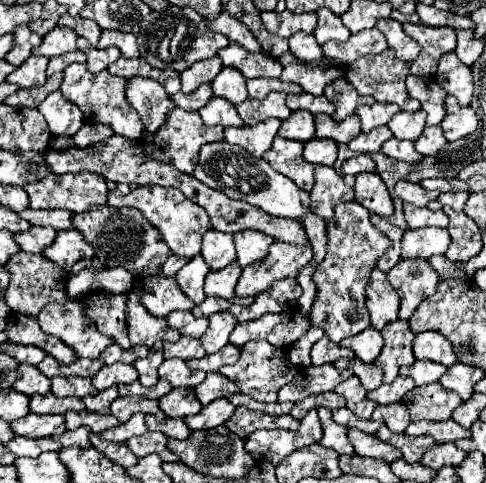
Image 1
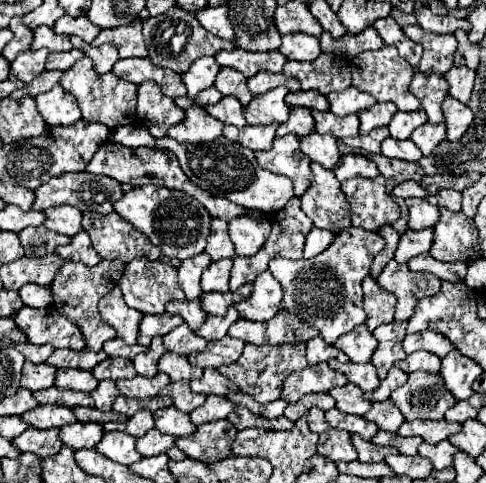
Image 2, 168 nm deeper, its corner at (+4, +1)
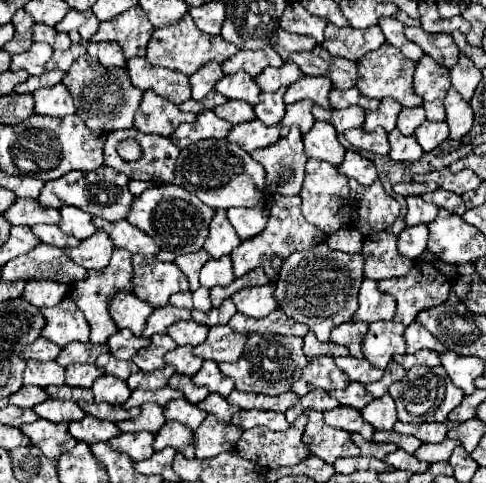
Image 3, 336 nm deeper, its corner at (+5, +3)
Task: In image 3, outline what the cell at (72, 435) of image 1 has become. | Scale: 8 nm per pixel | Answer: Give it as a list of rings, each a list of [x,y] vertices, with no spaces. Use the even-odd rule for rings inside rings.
[[[86,415],[84,419],[70,423],[70,435],[78,441],[92,445],[92,443],[98,443],[98,441],[108,441],[112,437],[118,437],[120,429],[112,421],[102,421],[102,419]]]

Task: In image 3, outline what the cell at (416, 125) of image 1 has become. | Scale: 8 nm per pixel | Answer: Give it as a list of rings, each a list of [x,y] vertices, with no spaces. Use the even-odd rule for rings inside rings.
[[[404,107],[398,115],[398,129],[402,135],[414,135],[414,131],[426,121],[424,107]]]

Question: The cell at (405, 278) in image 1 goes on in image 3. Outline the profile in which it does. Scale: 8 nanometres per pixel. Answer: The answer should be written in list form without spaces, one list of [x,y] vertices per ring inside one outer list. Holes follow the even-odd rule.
[[[414,265],[404,277],[378,281],[378,289],[396,299],[394,321],[410,325],[420,311],[444,303],[450,293],[450,279],[434,265]]]

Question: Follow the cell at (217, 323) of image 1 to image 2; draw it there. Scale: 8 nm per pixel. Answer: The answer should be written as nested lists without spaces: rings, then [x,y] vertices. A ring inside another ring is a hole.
[[[229,307],[227,315],[223,317],[215,317],[215,315],[209,315],[205,319],[205,323],[195,331],[197,337],[203,337],[205,341],[217,341],[217,339],[223,339],[227,335],[227,329],[239,319],[237,315],[237,309],[235,307]]]

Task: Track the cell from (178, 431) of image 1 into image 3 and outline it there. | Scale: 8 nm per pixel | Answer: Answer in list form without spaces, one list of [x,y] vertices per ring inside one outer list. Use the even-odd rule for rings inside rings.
[[[176,399],[176,401],[170,401],[166,407],[166,419],[170,421],[180,421],[182,425],[190,427],[190,429],[198,429],[200,423],[204,421],[206,413],[202,409],[198,409],[198,405],[192,405],[188,403],[186,399]]]

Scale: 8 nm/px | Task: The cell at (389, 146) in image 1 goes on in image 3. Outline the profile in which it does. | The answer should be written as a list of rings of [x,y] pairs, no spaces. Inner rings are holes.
[[[394,129],[394,131],[388,133],[388,139],[390,139],[390,147],[392,147],[390,157],[394,161],[416,161],[416,159],[420,159],[424,155],[424,151],[418,145],[414,135],[406,137],[398,129]]]

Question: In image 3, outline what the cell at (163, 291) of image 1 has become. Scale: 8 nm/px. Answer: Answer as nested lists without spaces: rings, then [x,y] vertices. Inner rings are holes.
[[[134,255],[134,295],[152,307],[168,305],[172,293],[186,291],[188,279],[174,263],[162,263],[156,257]]]

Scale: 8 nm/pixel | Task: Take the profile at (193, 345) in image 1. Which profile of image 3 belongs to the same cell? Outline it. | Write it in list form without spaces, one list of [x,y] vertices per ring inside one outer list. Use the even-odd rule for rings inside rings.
[[[178,321],[168,327],[168,335],[178,343],[178,345],[200,345],[206,341],[208,327],[200,325],[196,321]]]

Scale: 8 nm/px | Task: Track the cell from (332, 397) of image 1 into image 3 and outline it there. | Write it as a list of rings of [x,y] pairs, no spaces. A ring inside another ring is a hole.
[[[314,389],[308,395],[300,397],[300,403],[304,409],[314,409],[314,411],[326,411],[326,409],[334,409],[336,405],[340,405],[334,397],[330,397],[322,389]]]

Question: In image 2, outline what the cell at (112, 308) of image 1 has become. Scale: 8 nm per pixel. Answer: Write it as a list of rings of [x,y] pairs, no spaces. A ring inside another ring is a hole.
[[[113,287],[107,295],[101,297],[99,301],[99,313],[105,323],[109,323],[115,331],[117,337],[123,339],[125,343],[133,345],[137,341],[137,331],[139,331],[139,321],[143,313],[131,309],[121,295],[119,287]]]

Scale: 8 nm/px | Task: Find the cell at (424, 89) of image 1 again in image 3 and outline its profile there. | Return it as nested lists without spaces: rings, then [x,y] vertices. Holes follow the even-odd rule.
[[[424,55],[416,63],[414,91],[424,99],[424,109],[428,121],[444,121],[444,97],[450,89],[450,71],[438,65],[432,57]]]

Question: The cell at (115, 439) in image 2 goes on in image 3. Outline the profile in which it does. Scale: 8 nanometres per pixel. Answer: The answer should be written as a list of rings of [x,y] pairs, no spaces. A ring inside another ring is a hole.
[[[122,433],[118,437],[112,437],[108,443],[116,449],[116,451],[124,451],[128,453],[134,461],[142,461],[152,457],[154,449],[152,449],[152,441],[154,441],[154,433]]]

